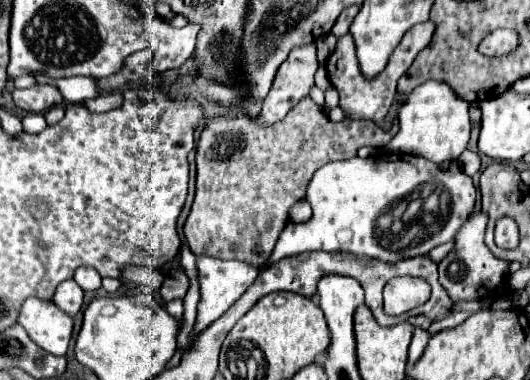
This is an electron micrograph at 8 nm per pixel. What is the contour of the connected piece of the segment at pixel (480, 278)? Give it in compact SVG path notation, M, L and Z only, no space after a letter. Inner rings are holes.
M483 212L471 214L455 236L455 248L439 262L439 282L449 292L453 302L481 300L487 296L487 292L495 292L507 282L509 262L495 258L491 250L485 246L483 242L485 226L487 226L487 214Z

